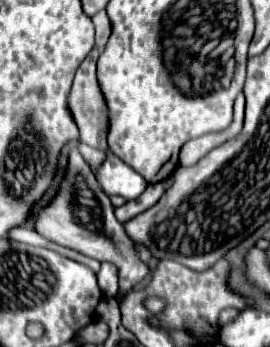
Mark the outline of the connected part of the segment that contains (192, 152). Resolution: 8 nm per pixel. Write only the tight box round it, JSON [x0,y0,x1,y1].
[180,93,244,167]

